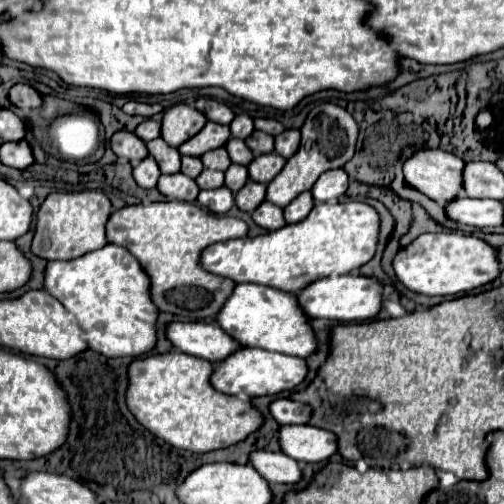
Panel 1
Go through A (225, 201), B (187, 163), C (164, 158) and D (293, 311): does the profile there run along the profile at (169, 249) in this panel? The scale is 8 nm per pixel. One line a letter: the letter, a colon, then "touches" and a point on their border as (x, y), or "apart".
A: touches (209, 210)
B: apart
C: apart
D: touches (224, 302)

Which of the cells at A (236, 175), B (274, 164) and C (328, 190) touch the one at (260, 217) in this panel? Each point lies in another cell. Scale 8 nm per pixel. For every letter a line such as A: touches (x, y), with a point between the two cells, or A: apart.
A: apart
B: apart
C: apart

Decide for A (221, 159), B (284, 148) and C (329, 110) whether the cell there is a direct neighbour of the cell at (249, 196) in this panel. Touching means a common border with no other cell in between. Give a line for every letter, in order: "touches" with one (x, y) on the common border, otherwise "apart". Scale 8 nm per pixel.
A: apart
B: apart
C: touches (265, 191)

